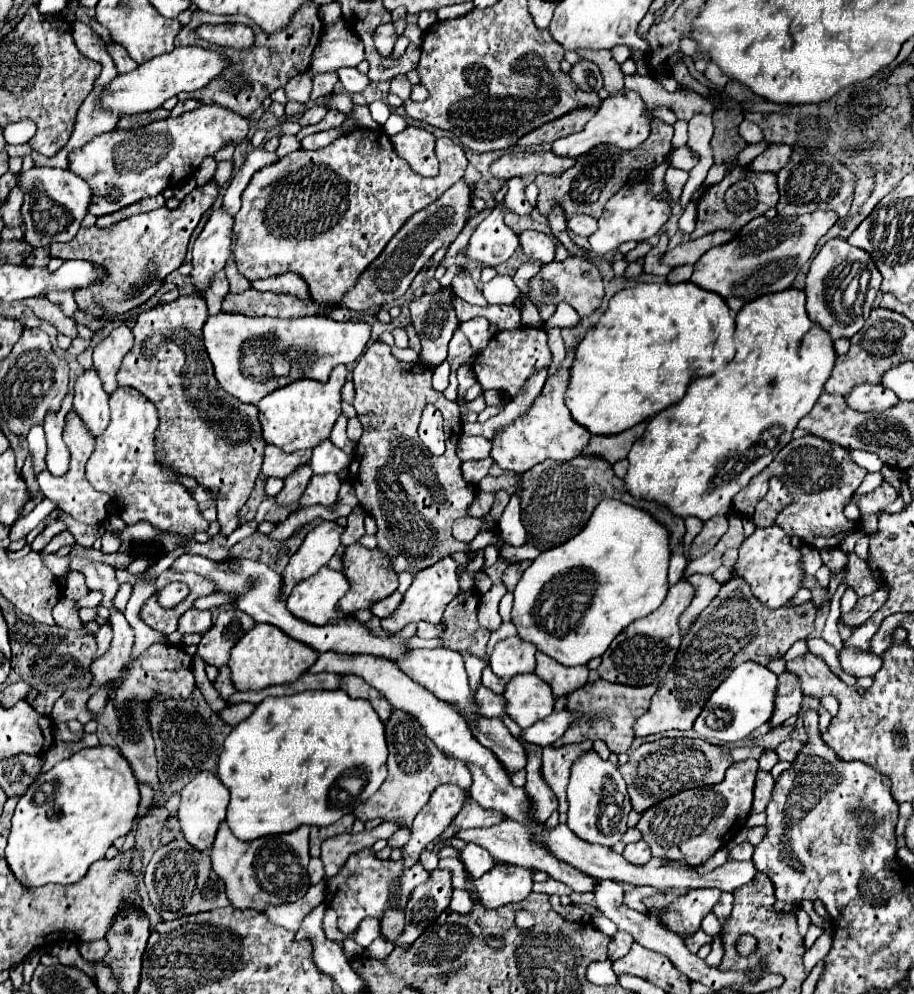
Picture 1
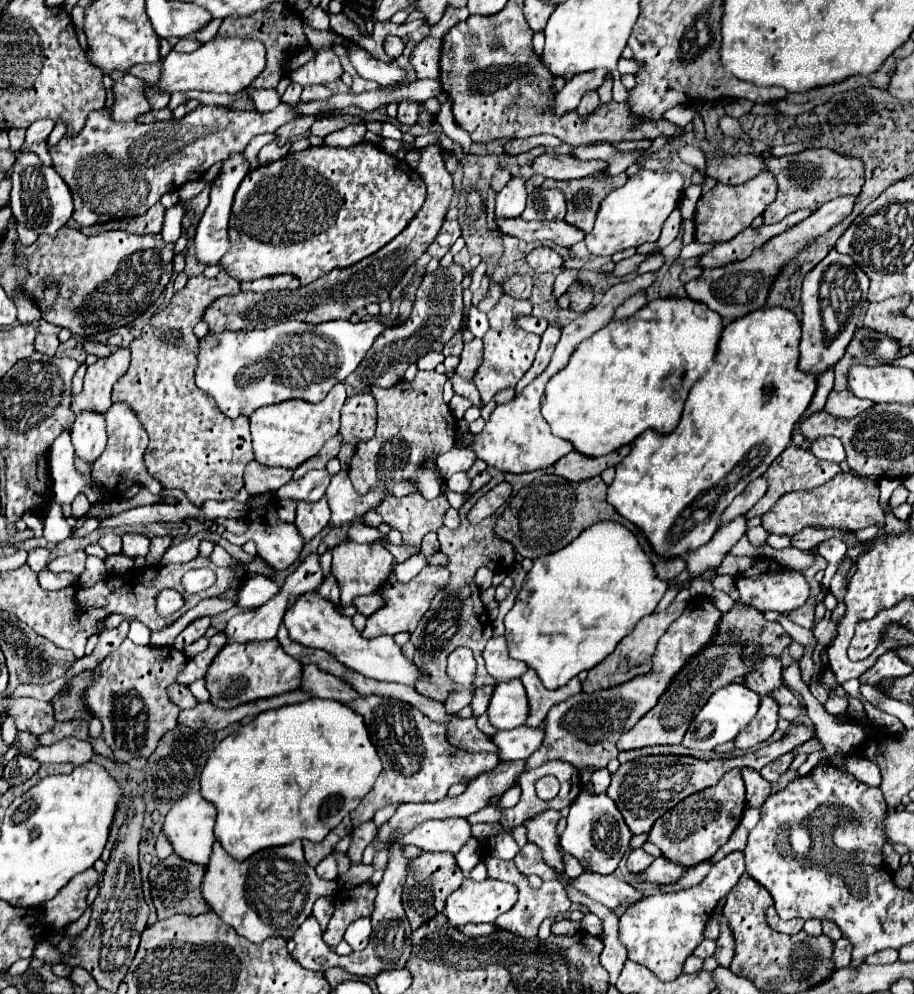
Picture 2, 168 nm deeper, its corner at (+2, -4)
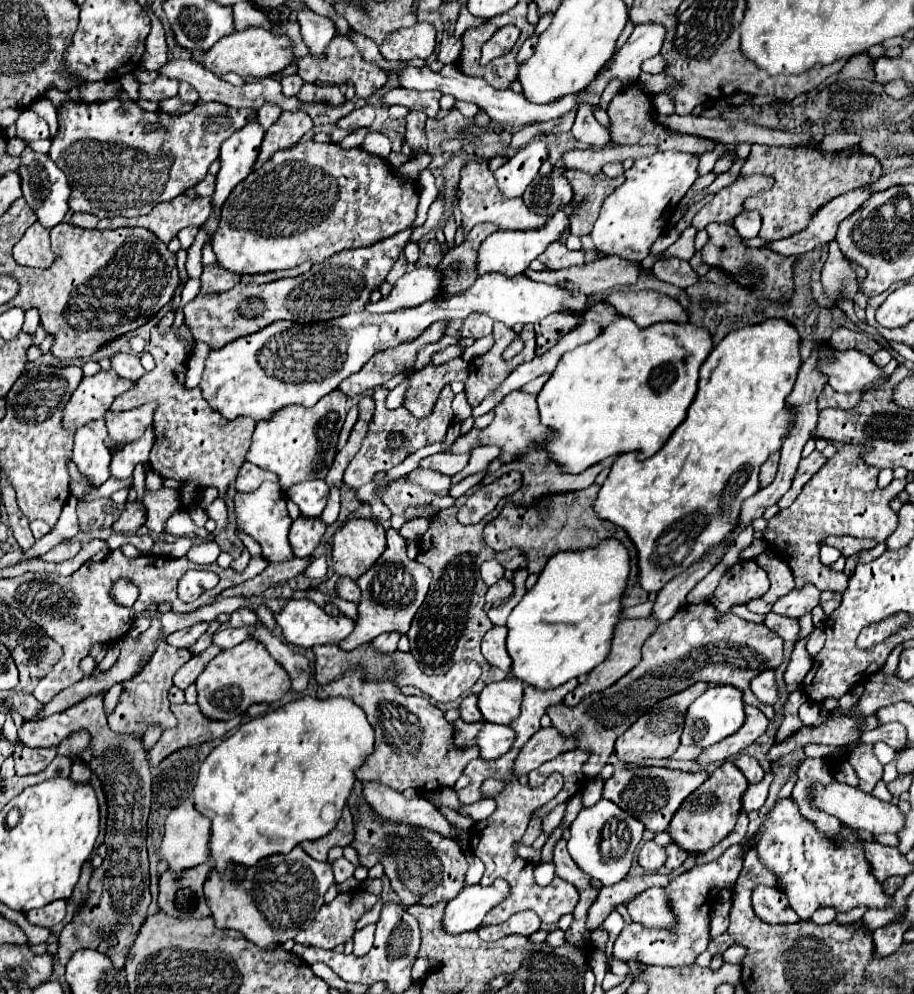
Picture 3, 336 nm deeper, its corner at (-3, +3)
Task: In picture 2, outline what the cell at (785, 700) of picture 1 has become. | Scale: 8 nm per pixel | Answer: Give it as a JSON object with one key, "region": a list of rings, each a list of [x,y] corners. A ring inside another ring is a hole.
{"region":[[[763,695],[757,715],[743,729],[743,733],[739,733],[735,737],[735,749],[747,751],[759,743],[765,743],[773,735],[773,731],[777,729],[777,719],[779,719],[777,717],[777,703],[769,695]]]}

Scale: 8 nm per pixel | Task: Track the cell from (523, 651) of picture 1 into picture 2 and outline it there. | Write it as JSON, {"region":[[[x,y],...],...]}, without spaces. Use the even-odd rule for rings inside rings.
{"region":[[[491,637],[483,649],[483,659],[487,673],[497,681],[511,681],[527,671],[527,665],[523,665],[523,661],[515,661],[509,657],[505,637]]]}

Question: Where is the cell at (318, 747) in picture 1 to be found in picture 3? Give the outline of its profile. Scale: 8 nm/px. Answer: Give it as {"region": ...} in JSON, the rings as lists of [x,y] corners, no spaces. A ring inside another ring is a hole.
{"region":[[[304,696],[300,700],[294,700],[290,704],[284,704],[264,716],[252,718],[248,722],[244,722],[232,736],[228,736],[226,740],[222,740],[202,762],[200,766],[200,774],[198,774],[198,782],[194,786],[194,804],[196,810],[202,812],[204,816],[208,816],[212,820],[212,838],[210,838],[210,854],[216,860],[216,870],[224,870],[224,866],[228,862],[238,862],[244,866],[254,866],[260,858],[270,856],[270,854],[286,854],[290,852],[296,844],[304,842],[304,840],[318,840],[322,836],[326,836],[340,820],[342,816],[342,808],[348,804],[348,798],[354,790],[354,782],[356,782],[356,770],[366,762],[366,758],[372,754],[374,750],[374,730],[366,720],[364,710],[360,710],[360,706],[356,706],[352,700],[348,698],[312,698],[312,696]]]}

